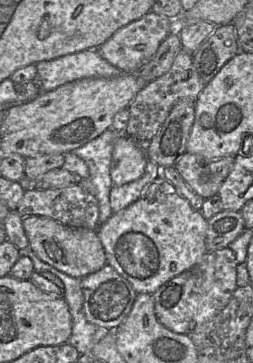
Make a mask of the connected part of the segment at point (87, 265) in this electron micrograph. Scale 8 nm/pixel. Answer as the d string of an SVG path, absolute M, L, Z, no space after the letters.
M43 216L23 217L23 227L29 248L43 262L75 278L95 273L107 264L103 245L97 230L73 228Z

